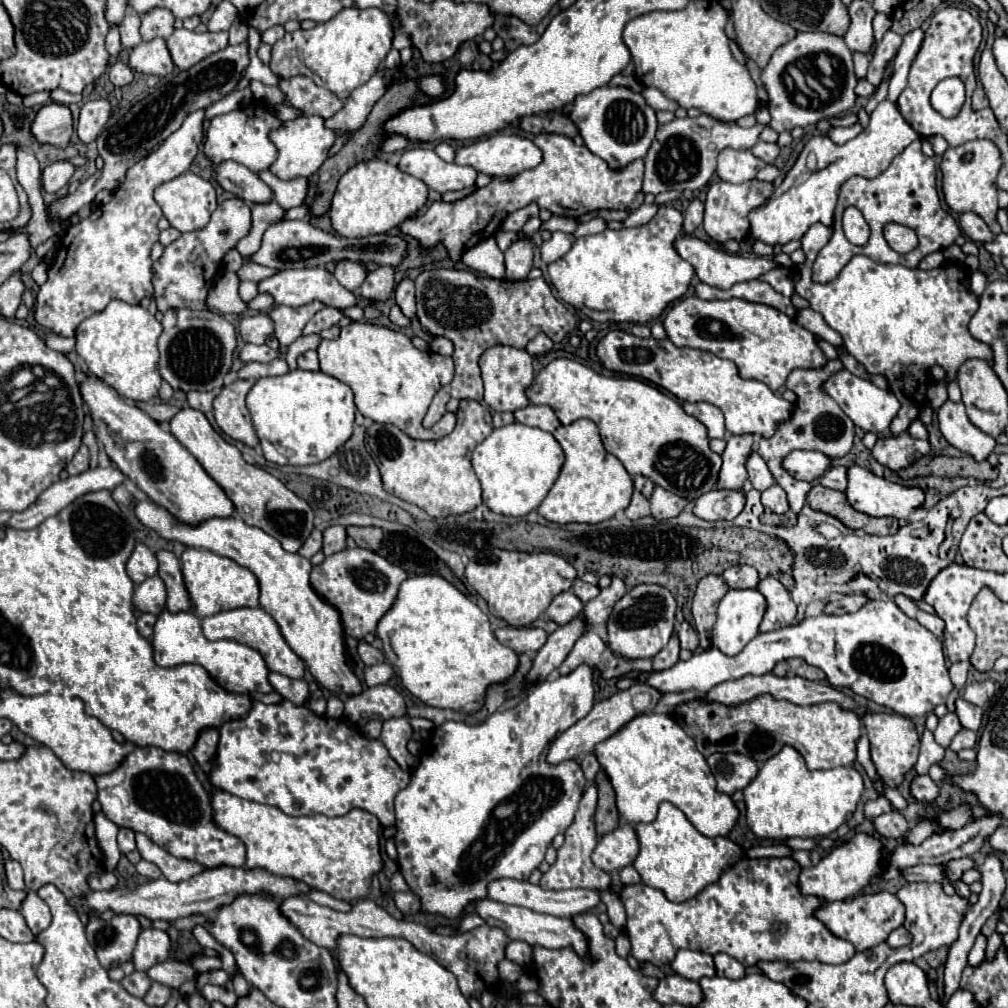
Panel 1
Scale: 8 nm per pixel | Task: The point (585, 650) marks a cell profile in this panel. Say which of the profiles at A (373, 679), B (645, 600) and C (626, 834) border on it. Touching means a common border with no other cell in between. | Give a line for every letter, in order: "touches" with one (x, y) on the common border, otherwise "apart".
A: apart
B: touches (621, 654)
C: apart

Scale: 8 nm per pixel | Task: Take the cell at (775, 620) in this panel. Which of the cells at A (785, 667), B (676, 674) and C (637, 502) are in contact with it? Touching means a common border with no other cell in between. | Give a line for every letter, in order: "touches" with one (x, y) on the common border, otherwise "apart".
A: apart
B: touches (777, 628)
C: apart

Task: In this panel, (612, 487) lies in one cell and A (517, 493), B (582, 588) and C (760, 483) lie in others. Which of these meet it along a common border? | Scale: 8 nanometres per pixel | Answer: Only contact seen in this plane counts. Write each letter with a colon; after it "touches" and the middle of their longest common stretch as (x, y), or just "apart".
A: touches (560, 468)
B: apart
C: apart

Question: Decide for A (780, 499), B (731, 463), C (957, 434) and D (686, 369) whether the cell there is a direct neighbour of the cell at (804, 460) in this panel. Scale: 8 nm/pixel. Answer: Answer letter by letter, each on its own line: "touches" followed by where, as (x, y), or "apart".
A: apart
B: apart
C: apart
D: apart

